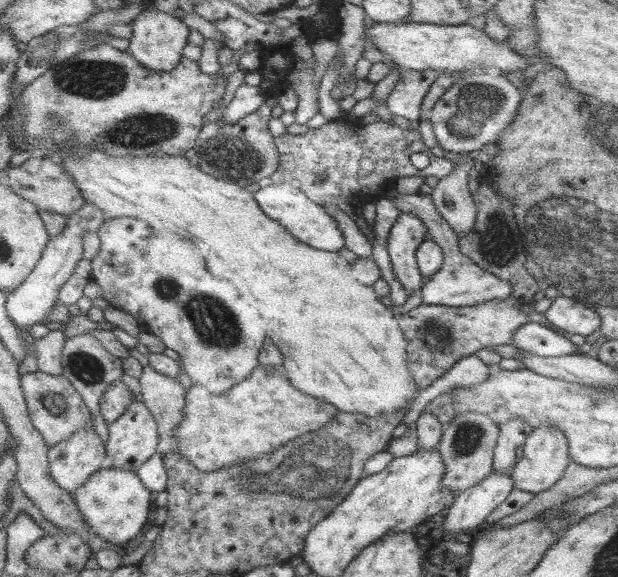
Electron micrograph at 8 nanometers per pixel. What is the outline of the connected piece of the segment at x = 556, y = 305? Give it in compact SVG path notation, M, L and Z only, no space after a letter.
M561 295L553 299L544 316L558 329L588 338L598 334L601 326L601 319L596 312L570 297Z

